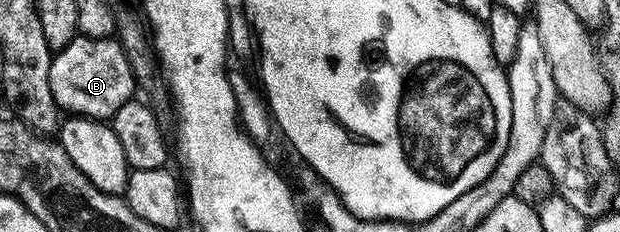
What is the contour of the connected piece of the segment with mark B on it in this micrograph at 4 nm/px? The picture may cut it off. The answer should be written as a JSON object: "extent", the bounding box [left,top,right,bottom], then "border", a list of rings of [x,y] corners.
{"extent":[49,38,135,120],"border":[[[73,38],[67,48],[53,54],[49,79],[58,107],[73,116],[109,120],[134,97],[135,79],[129,57],[120,41],[113,38]]]}

